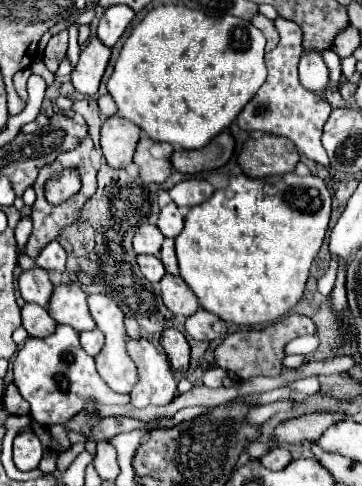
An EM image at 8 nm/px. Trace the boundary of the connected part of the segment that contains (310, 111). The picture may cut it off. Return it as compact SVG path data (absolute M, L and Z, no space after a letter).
M278 17L274 21L278 33L280 33L280 43L274 51L266 53L264 61L266 61L266 69L268 69L268 77L264 81L264 85L258 89L258 95L250 99L250 103L242 109L242 113L238 115L238 125L240 129L246 131L264 131L264 133L272 133L272 135L282 135L288 137L296 149L300 153L304 153L308 159L328 167L328 155L322 147L322 127L326 123L326 119L330 117L332 107L328 107L328 103L324 103L324 99L320 95L312 95L308 89L304 89L298 81L298 59L302 53L302 31L296 23L292 23L290 19L282 19Z

